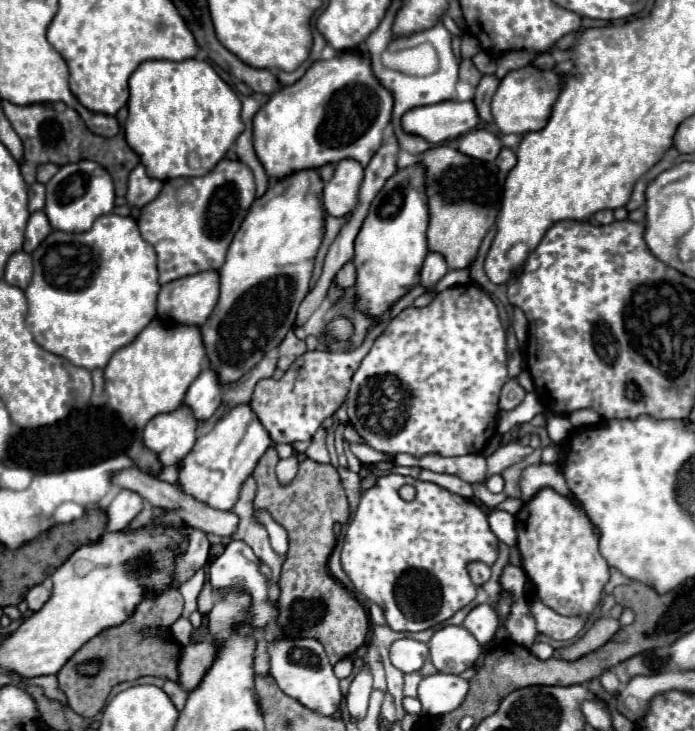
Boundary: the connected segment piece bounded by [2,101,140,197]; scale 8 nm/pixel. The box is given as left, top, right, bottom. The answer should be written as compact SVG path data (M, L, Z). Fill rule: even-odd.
M2 101L4 115L12 123L14 131L24 143L24 163L22 163L22 175L30 183L30 169L36 169L42 163L78 163L80 159L92 159L108 169L116 183L116 195L124 197L128 187L128 173L140 163L140 157L128 147L124 133L118 133L110 139L94 135L82 117L68 107L66 103L34 103L34 105L14 105L10 101Z

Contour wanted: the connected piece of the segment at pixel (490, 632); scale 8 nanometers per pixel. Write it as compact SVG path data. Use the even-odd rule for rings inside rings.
M488 603L474 607L466 615L466 619L462 623L462 627L468 629L476 637L476 641L480 645L486 645L494 637L494 631L498 629L498 625L500 625L498 623L498 617L496 617L492 605L488 605Z

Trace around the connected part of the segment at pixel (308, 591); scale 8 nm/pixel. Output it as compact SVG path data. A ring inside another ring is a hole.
M270 447L254 469L254 479L258 483L254 513L262 509L268 511L272 519L288 531L290 549L286 553L282 577L278 581L280 625L292 637L316 637L324 645L330 663L336 665L340 659L364 645L370 631L370 621L364 607L328 571L328 559L336 543L334 523L350 517L348 499L338 471L332 465L320 465L312 459L304 459L294 481L282 485L274 473L276 463L278 453L274 447Z

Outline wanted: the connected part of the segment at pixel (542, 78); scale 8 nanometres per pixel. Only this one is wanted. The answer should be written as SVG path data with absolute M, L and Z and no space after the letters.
M524 67L508 73L498 91L492 97L492 117L500 133L504 135L526 135L530 131L540 131L550 115L550 109L560 91L560 77L552 71L540 71L536 67Z

